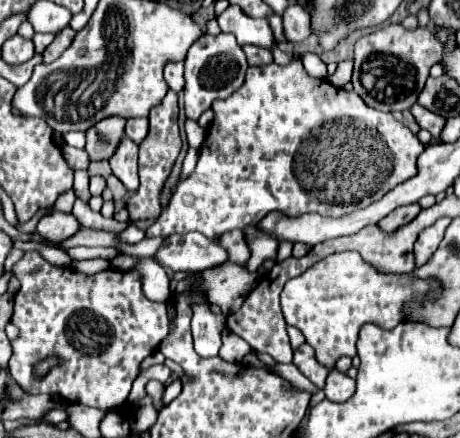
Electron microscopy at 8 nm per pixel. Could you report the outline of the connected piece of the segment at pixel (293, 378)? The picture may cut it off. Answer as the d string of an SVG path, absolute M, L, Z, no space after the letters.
M276 364L276 366L272 368L272 372L282 374L282 378L286 378L288 382L292 382L294 388L304 390L304 392L308 392L308 394L316 394L316 386L310 384L310 382L296 370L294 364Z

